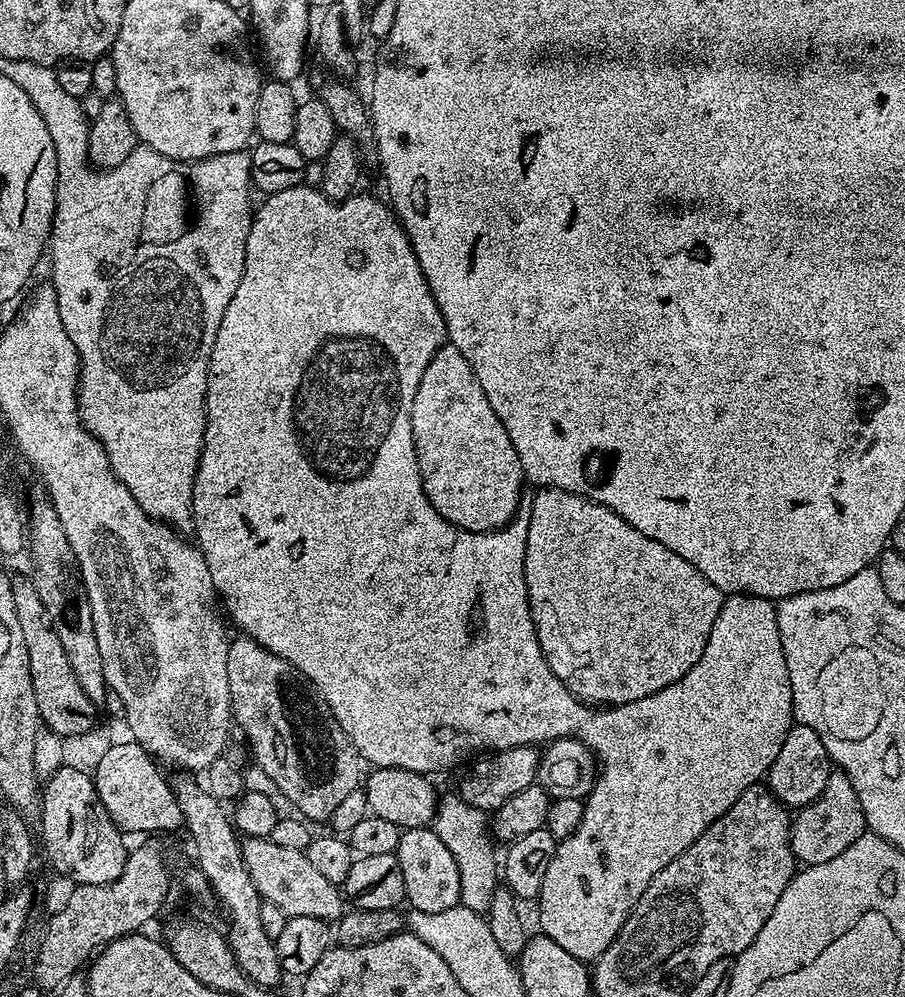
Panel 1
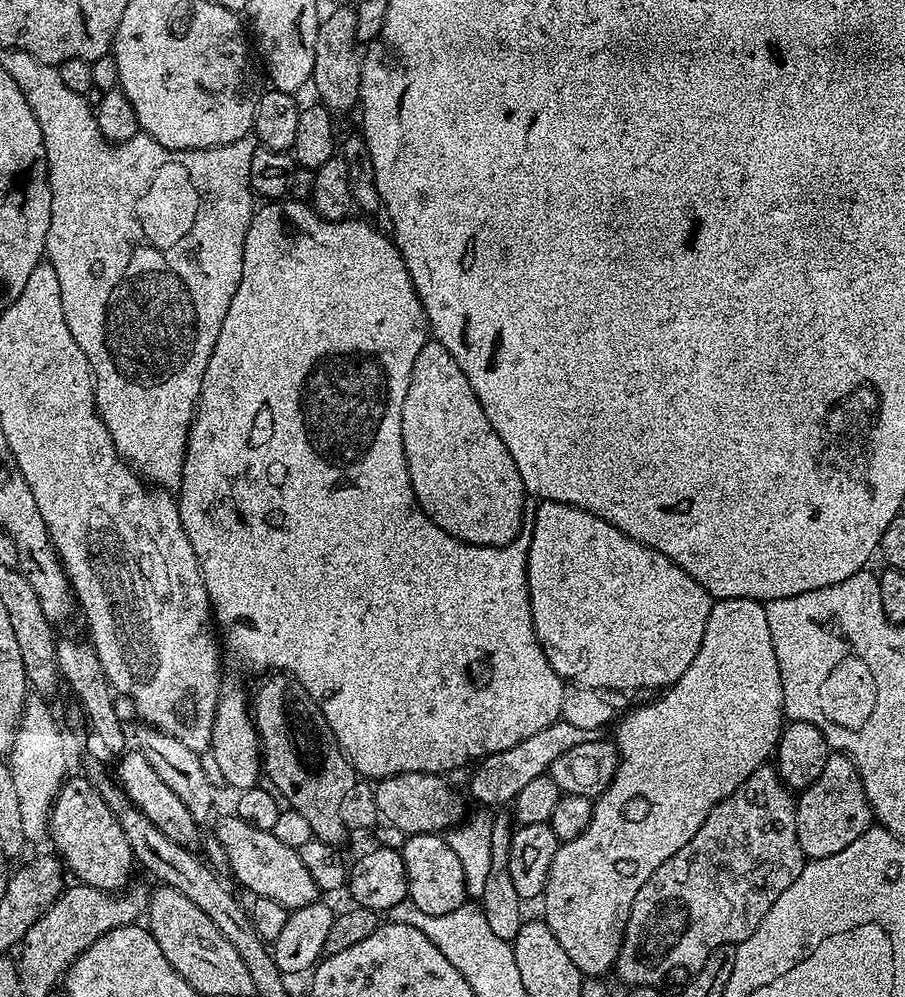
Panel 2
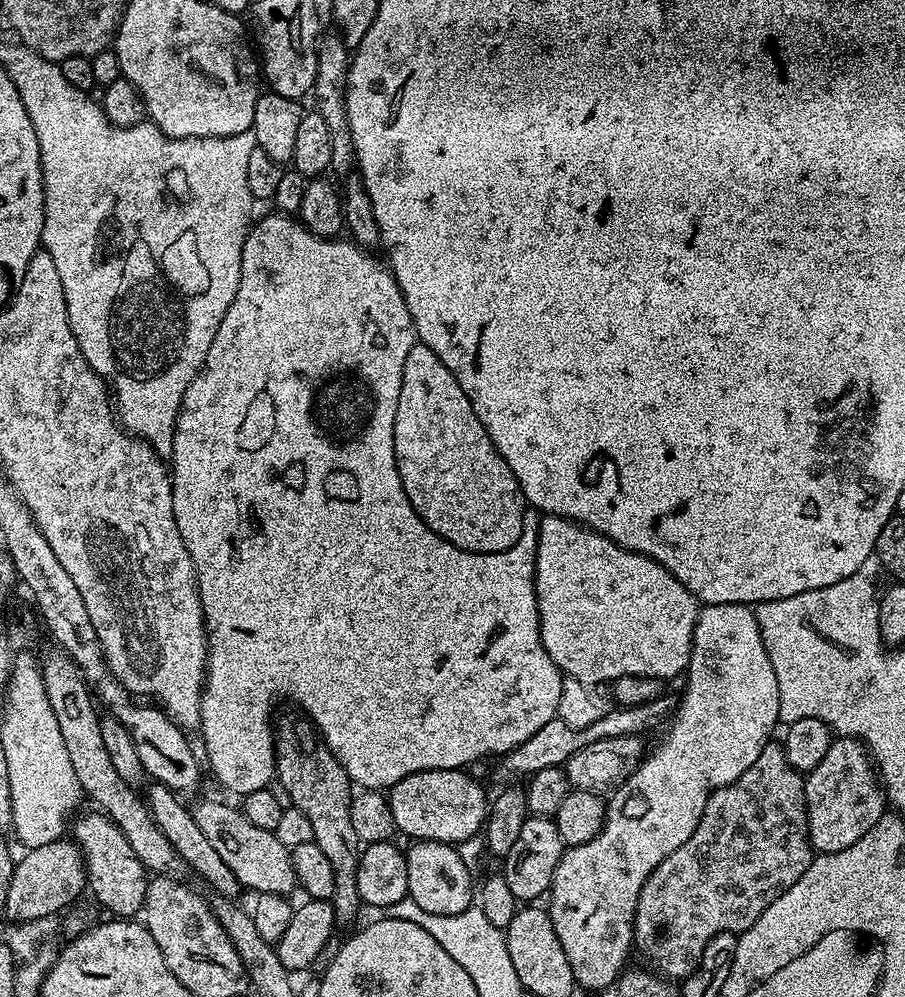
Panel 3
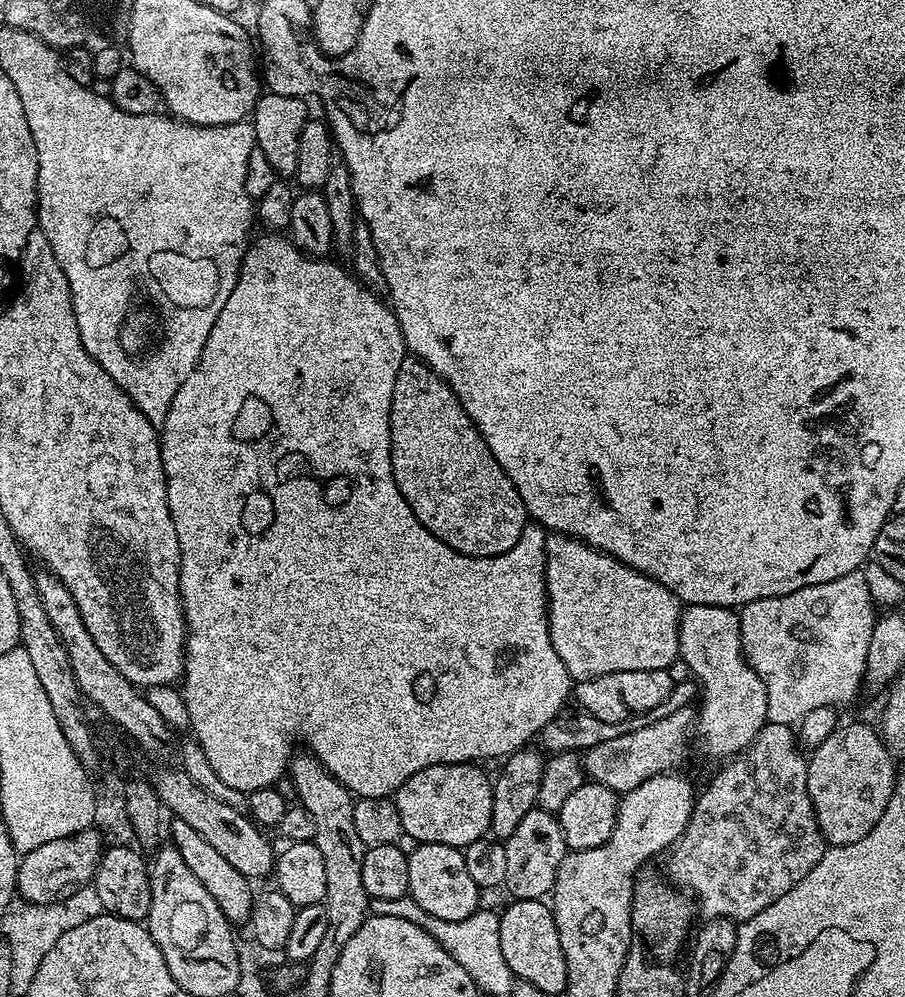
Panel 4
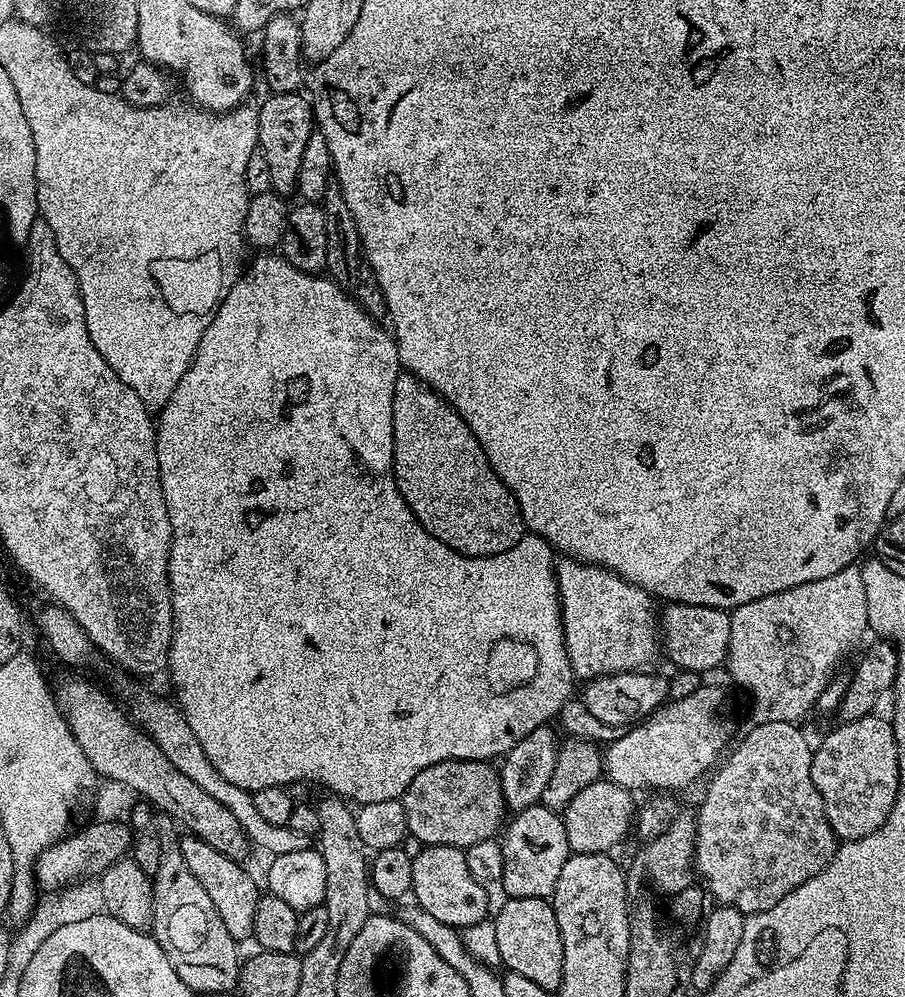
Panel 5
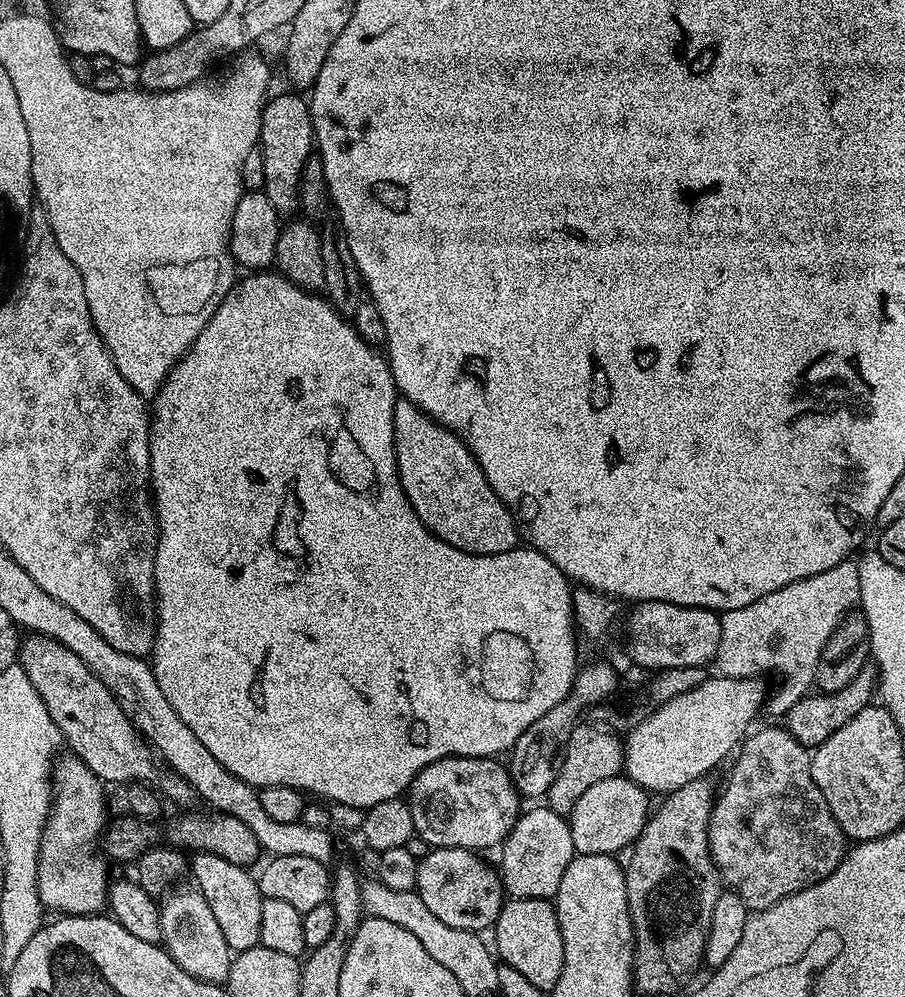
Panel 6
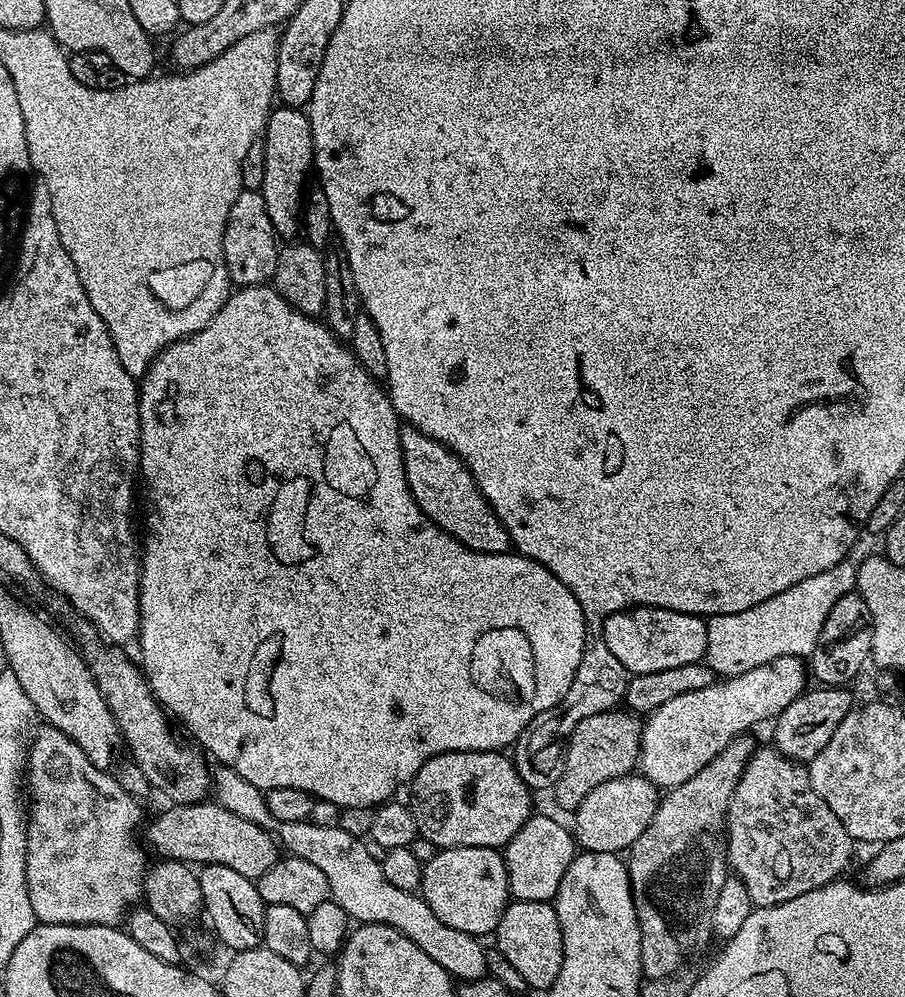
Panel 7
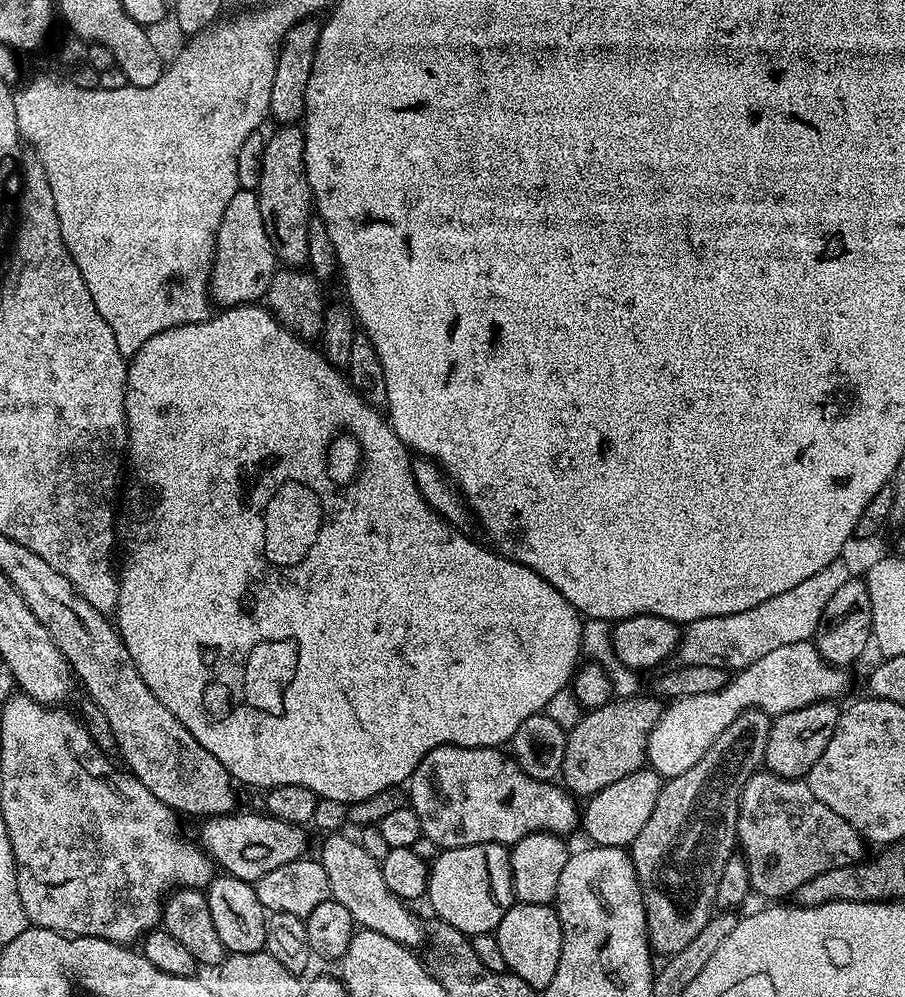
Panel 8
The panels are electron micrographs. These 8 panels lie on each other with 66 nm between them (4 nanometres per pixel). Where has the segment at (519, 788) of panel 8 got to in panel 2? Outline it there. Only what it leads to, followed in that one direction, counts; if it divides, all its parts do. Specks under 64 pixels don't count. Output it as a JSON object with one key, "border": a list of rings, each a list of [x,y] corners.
{"border":[[[403,772],[387,776],[375,785],[376,805],[383,823],[393,824],[405,837],[417,836],[423,832],[447,833],[465,819],[464,800],[448,788],[443,775],[435,772]]]}

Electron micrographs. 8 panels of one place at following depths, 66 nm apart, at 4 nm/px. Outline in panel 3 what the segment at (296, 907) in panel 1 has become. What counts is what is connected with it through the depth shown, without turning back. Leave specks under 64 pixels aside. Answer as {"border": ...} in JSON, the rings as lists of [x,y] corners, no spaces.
{"border":[[[200,800],[191,805],[194,822],[198,822],[202,834],[210,838],[214,850],[230,870],[234,870],[234,878],[245,889],[253,888],[253,893],[269,892],[283,896],[297,887],[296,878],[292,874],[292,854],[282,842],[278,842],[275,832],[262,830],[250,822],[235,803],[223,804],[220,800]]]}

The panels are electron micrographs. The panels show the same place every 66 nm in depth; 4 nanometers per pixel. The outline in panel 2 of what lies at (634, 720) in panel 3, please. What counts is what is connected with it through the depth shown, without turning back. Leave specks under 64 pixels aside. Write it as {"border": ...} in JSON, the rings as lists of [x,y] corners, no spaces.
{"border":[[[559,719],[555,720],[550,726],[546,726],[546,730],[538,730],[538,734],[526,738],[526,742],[518,742],[518,746],[510,746],[503,748],[501,752],[495,752],[489,756],[485,756],[471,769],[472,772],[472,796],[477,800],[477,805],[488,806],[484,804],[508,804],[511,805],[518,794],[522,794],[522,790],[529,784],[533,778],[545,775],[551,769],[552,763],[561,754],[566,754],[566,750],[570,750],[573,746],[578,746],[587,740],[597,739],[598,732],[594,729],[584,730],[572,726],[570,722]]]}

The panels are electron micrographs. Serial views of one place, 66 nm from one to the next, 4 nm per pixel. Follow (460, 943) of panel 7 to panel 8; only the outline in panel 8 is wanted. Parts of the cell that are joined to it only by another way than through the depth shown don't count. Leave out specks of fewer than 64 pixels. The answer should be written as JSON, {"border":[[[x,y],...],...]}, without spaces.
{"border":[[[328,834],[323,837],[324,845],[320,848],[318,859],[326,870],[326,878],[330,882],[331,899],[342,902],[346,910],[350,910],[352,920],[361,929],[369,928],[378,934],[386,934],[386,938],[394,938],[394,942],[404,944],[416,950],[419,944],[426,940],[426,928],[420,925],[420,920],[411,912],[409,905],[399,900],[386,886],[386,878],[382,878],[380,861],[370,858],[366,850],[355,839],[345,834]]]}

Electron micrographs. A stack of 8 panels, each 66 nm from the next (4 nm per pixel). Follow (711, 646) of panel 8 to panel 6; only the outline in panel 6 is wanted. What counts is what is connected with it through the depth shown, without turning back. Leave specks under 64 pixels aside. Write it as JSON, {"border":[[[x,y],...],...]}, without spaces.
{"border":[[[846,559],[838,562],[838,566],[830,566],[830,570],[822,570],[822,574],[790,582],[790,586],[774,590],[774,594],[766,594],[766,598],[750,602],[750,606],[742,606],[742,610],[723,613],[720,616],[720,641],[714,657],[714,664],[720,667],[717,668],[719,675],[730,678],[760,678],[765,675],[763,672],[780,672],[780,708],[781,713],[788,713],[803,696],[813,691],[816,683],[816,663],[820,661],[824,643],[832,637],[840,621],[849,615],[859,602],[858,570],[851,559]]]}

